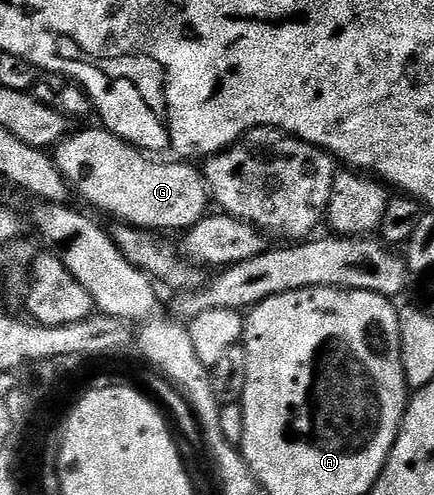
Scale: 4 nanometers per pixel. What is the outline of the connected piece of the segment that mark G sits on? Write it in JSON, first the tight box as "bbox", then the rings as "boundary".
{"bbox":[53,129,209,233],"boundary":[[[98,129],[99,131],[79,131],[67,136],[58,147],[54,148],[53,158],[55,164],[58,165],[60,173],[66,178],[67,182],[76,196],[80,195],[87,203],[92,203],[99,211],[104,211],[107,215],[112,215],[115,221],[128,227],[141,227],[144,231],[152,233],[167,233],[163,231],[180,231],[180,233],[186,232],[195,223],[200,223],[203,220],[203,216],[208,214],[209,211],[209,188],[207,186],[206,179],[203,178],[203,172],[198,166],[192,165],[187,161],[171,161],[175,163],[154,163],[152,156],[146,151],[140,151],[138,147],[132,145],[132,143],[126,143],[121,137],[114,135],[112,131],[106,129]]]}

